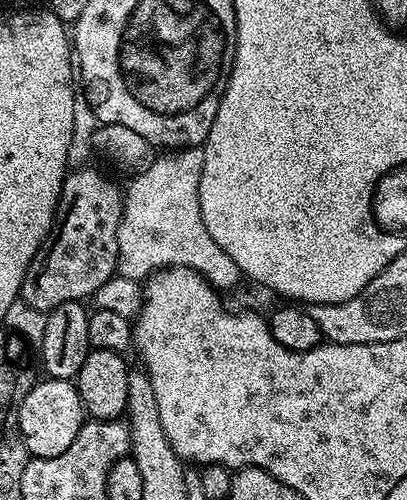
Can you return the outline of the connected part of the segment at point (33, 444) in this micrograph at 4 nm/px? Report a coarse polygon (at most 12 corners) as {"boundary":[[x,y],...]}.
{"boundary":[[41,379],[22,398],[29,457],[70,450],[86,423],[72,380]]}

